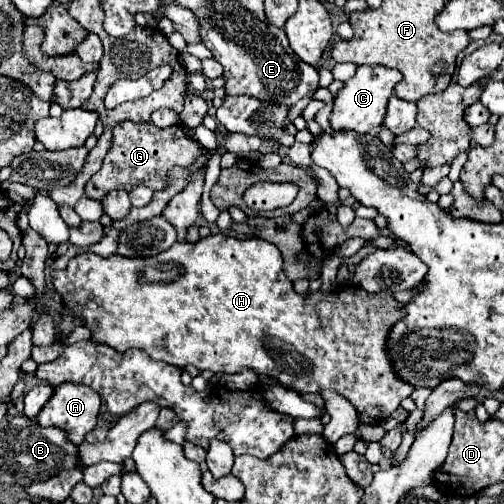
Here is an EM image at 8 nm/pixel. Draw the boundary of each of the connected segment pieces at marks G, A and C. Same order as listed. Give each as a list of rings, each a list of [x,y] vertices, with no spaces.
[[[121,121],[113,127],[113,145],[109,153],[105,155],[103,167],[95,177],[91,177],[85,185],[85,195],[89,199],[101,201],[109,191],[113,189],[131,189],[133,185],[145,185],[153,191],[165,191],[167,187],[167,175],[173,167],[181,167],[189,173],[189,183],[193,181],[193,175],[201,169],[195,169],[197,157],[205,155],[207,149],[193,141],[183,123],[171,125],[171,127],[157,127],[153,123],[133,123],[133,121]]]
[[[61,383],[53,387],[51,399],[37,415],[39,425],[57,425],[69,433],[73,443],[83,443],[85,435],[95,429],[101,409],[101,397],[87,385]]]
[[[361,65],[357,69],[357,73],[345,83],[345,87],[335,95],[333,117],[329,119],[331,127],[335,131],[353,129],[359,133],[369,133],[369,131],[381,127],[381,121],[385,119],[385,111],[387,111],[387,101],[395,93],[395,85],[401,79],[403,79],[403,75],[397,69]]]

